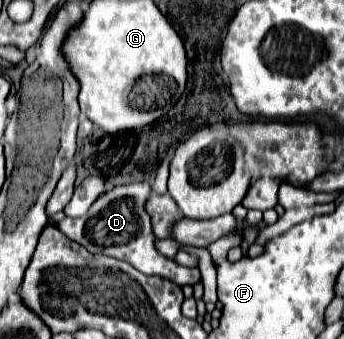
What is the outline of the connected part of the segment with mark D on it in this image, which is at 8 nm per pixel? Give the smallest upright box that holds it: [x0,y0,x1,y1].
[57,182,201,286]

